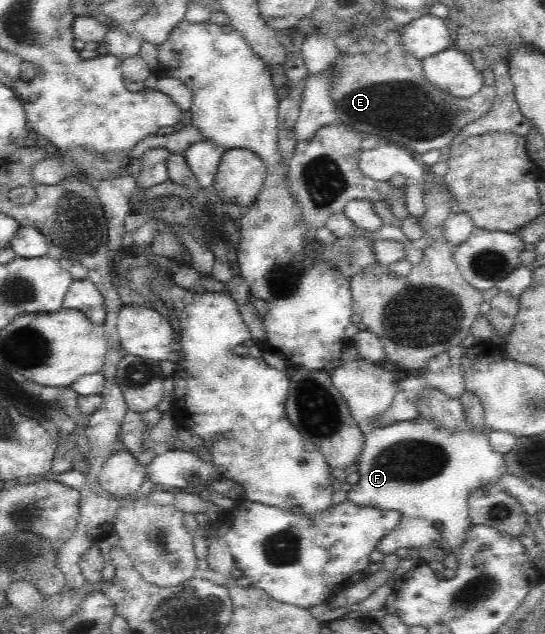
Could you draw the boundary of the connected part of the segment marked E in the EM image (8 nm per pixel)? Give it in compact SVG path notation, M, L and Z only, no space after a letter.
M391 20L388 25L388 35L378 49L360 55L342 52L330 67L337 120L358 131L386 137L390 143L410 149L415 156L431 149L446 152L449 143L466 125L491 109L495 86L483 85L466 99L440 90L424 78L422 60L405 53L401 47L401 27L396 27Z

